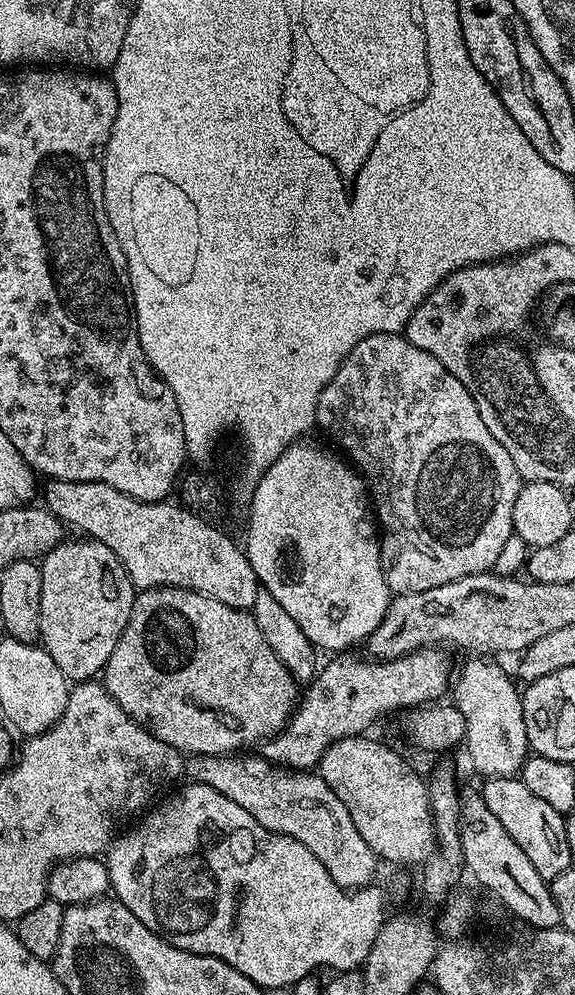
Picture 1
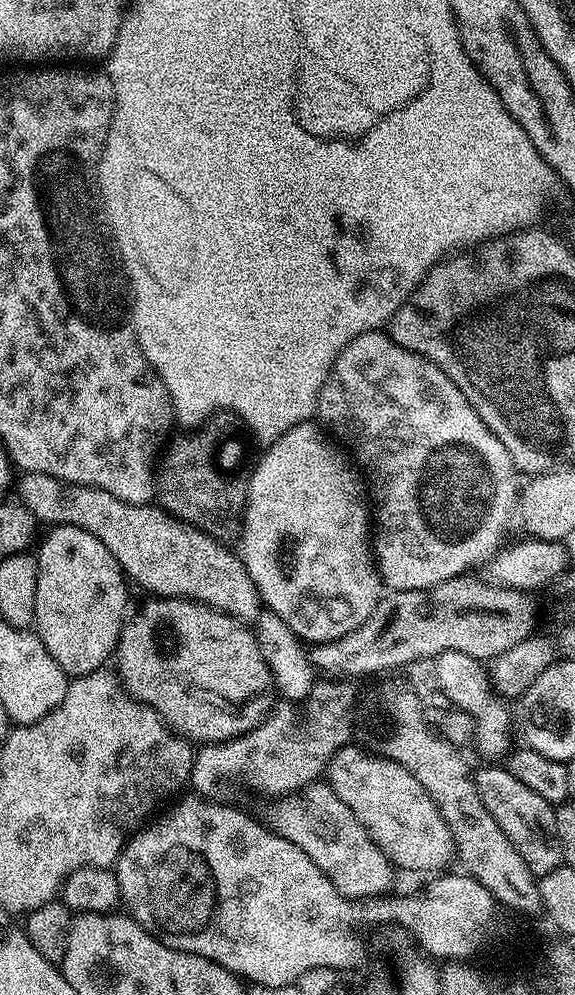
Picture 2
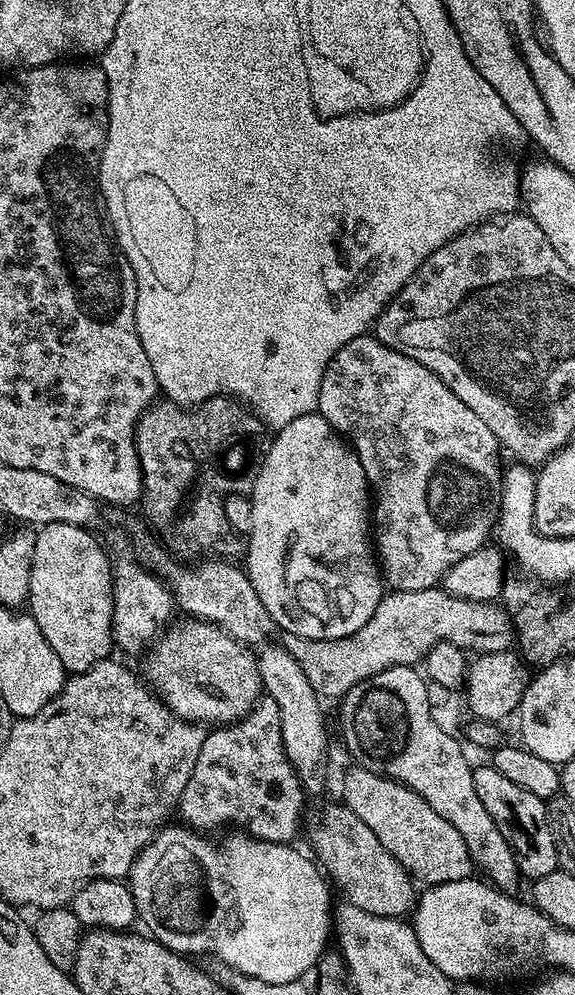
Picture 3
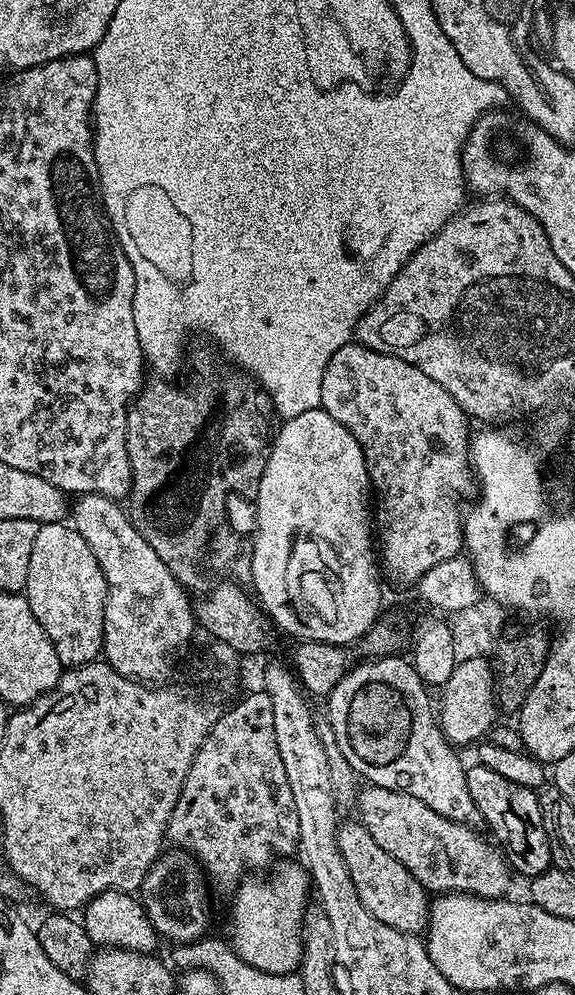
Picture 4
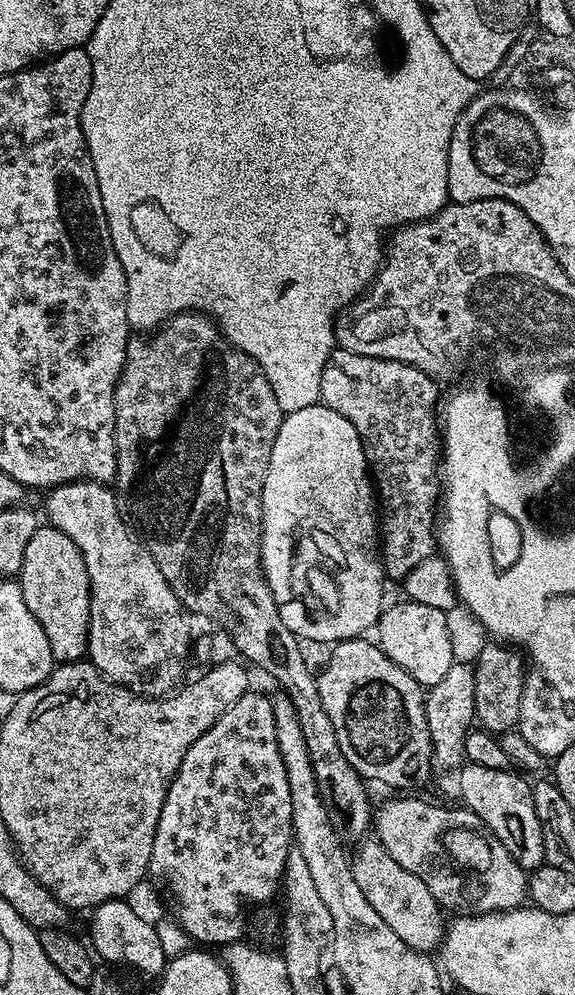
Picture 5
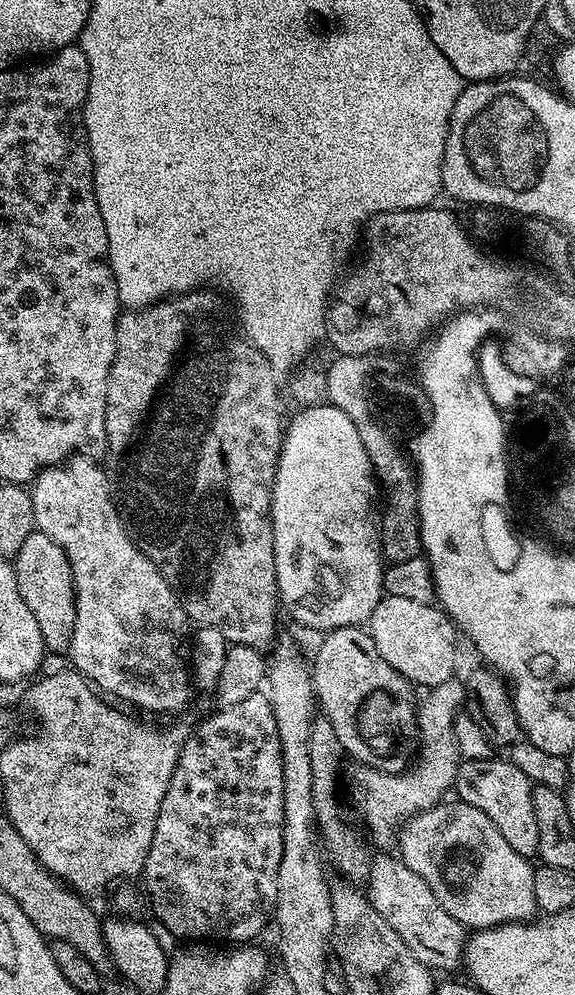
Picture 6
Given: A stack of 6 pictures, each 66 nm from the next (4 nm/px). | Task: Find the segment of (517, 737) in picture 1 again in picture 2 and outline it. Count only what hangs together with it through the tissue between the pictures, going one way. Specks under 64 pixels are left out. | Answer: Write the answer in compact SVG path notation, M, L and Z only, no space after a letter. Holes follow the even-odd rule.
M446 650L440 656L435 657L436 664L436 680L440 683L440 688L444 691L446 699L452 703L453 709L470 714L476 719L476 734L478 739L475 741L474 748L477 748L484 756L500 756L507 757L510 749L513 747L512 728L514 732L514 716L508 713L508 708L503 699L494 691L492 686L492 678L489 669L483 663L474 658L470 658L470 654L462 654L462 650Z

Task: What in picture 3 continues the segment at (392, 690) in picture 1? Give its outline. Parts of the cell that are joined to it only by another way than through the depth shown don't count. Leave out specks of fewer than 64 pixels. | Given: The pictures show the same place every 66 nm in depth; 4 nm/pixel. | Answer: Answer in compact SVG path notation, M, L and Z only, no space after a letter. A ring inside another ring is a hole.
M264 694L241 720L213 727L205 735L194 774L182 790L178 816L201 834L233 824L233 829L243 830L255 840L292 844L300 828L304 800L300 779L284 757L278 702Z

